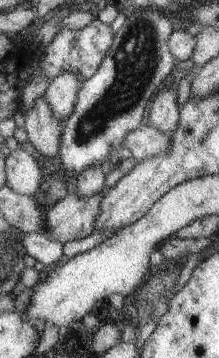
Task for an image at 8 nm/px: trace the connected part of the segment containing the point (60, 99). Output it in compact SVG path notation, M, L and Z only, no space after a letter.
M62 70L44 94L44 98L50 102L50 110L56 120L63 124L72 113L78 96L80 80L72 72Z

